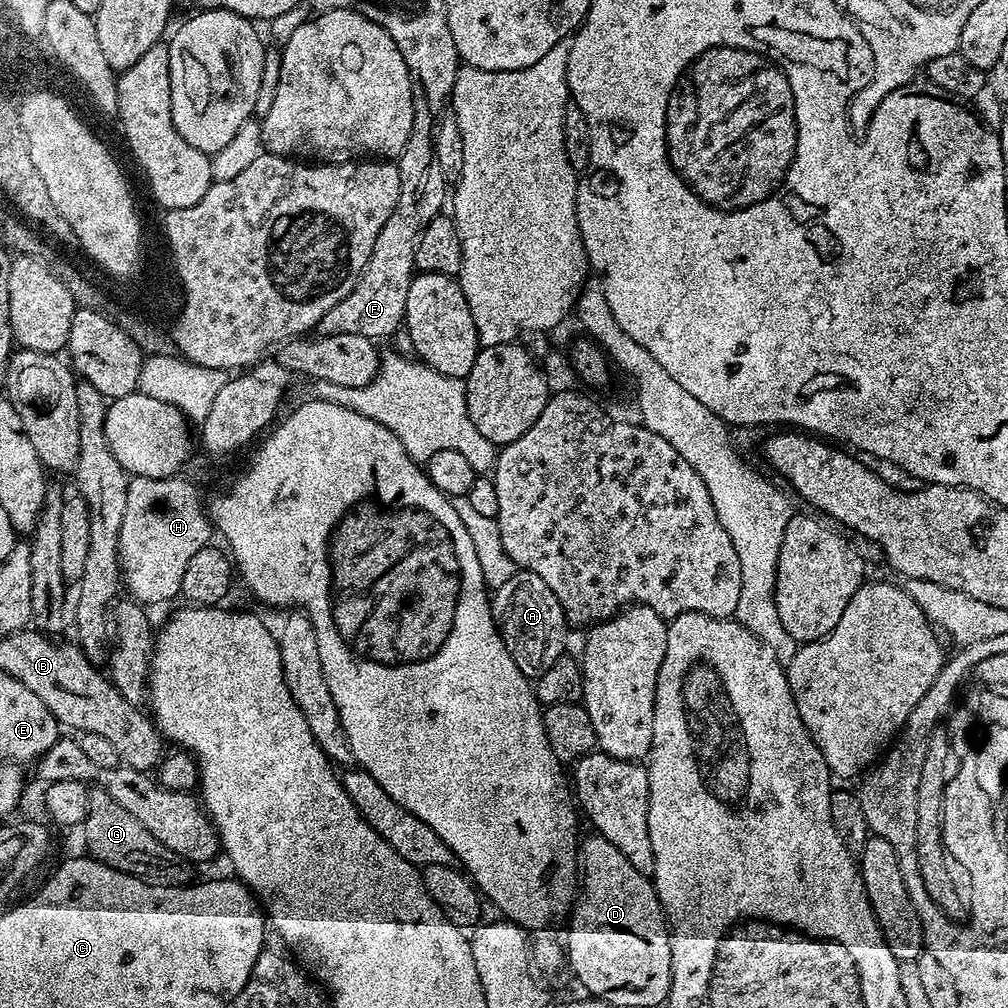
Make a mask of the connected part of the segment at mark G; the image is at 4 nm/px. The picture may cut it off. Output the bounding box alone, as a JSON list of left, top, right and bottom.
[82,786,193,886]

